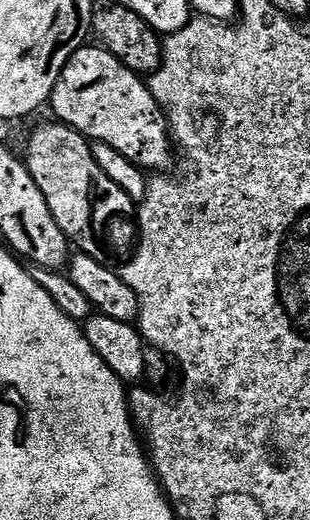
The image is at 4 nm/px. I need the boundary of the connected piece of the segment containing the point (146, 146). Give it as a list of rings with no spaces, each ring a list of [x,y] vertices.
[[[83,47],[68,59],[56,87],[52,91],[48,105],[54,108],[54,113],[59,122],[70,125],[78,133],[84,134],[91,142],[99,141],[108,147],[116,147],[124,159],[143,171],[166,171],[176,158],[172,148],[172,138],[166,123],[166,114],[156,103],[149,84],[139,74],[134,73],[116,55],[101,47]]]

